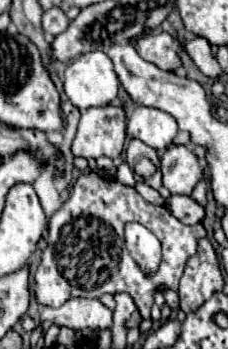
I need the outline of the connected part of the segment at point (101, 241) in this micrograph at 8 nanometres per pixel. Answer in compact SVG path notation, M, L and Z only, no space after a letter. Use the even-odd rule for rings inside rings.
M96 171L80 175L70 199L50 217L48 247L42 255L36 279L36 299L40 305L60 307L68 297L100 297L104 293L126 291L132 295L144 319L150 317L154 291L176 289L188 257L196 253L196 225L180 223L166 207L150 207L134 187L102 179ZM138 221L162 243L162 261L156 273L144 273L124 245L124 225Z

